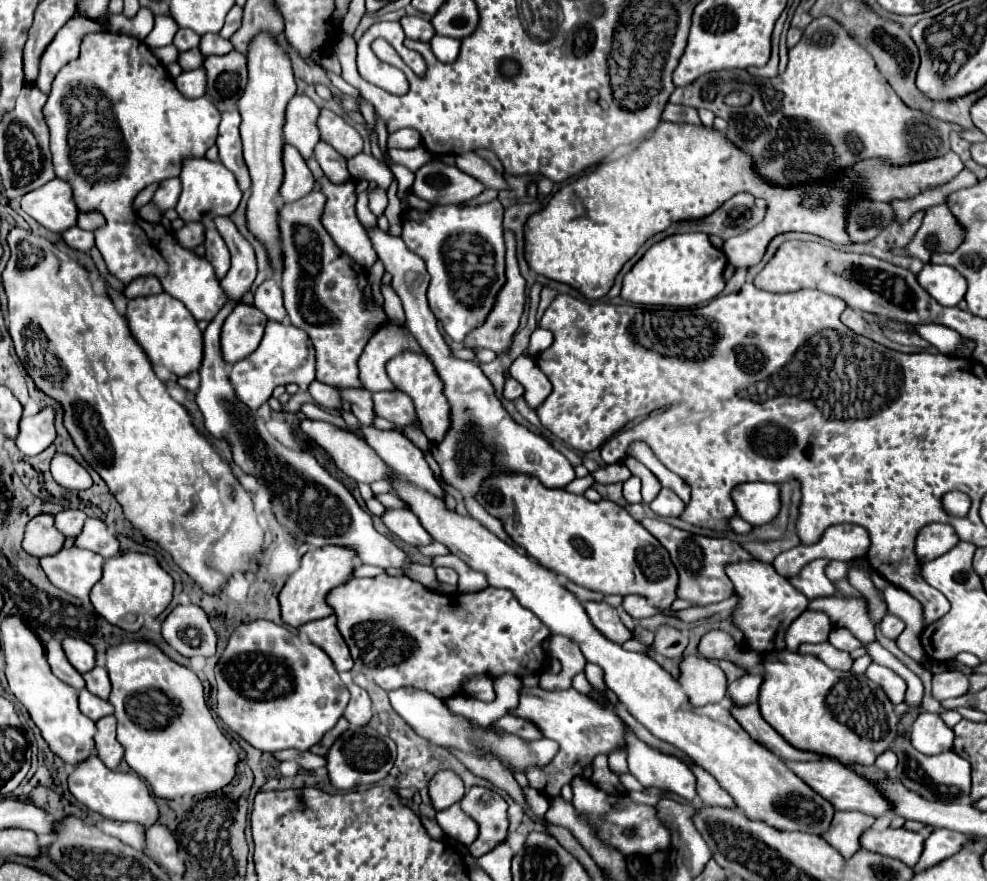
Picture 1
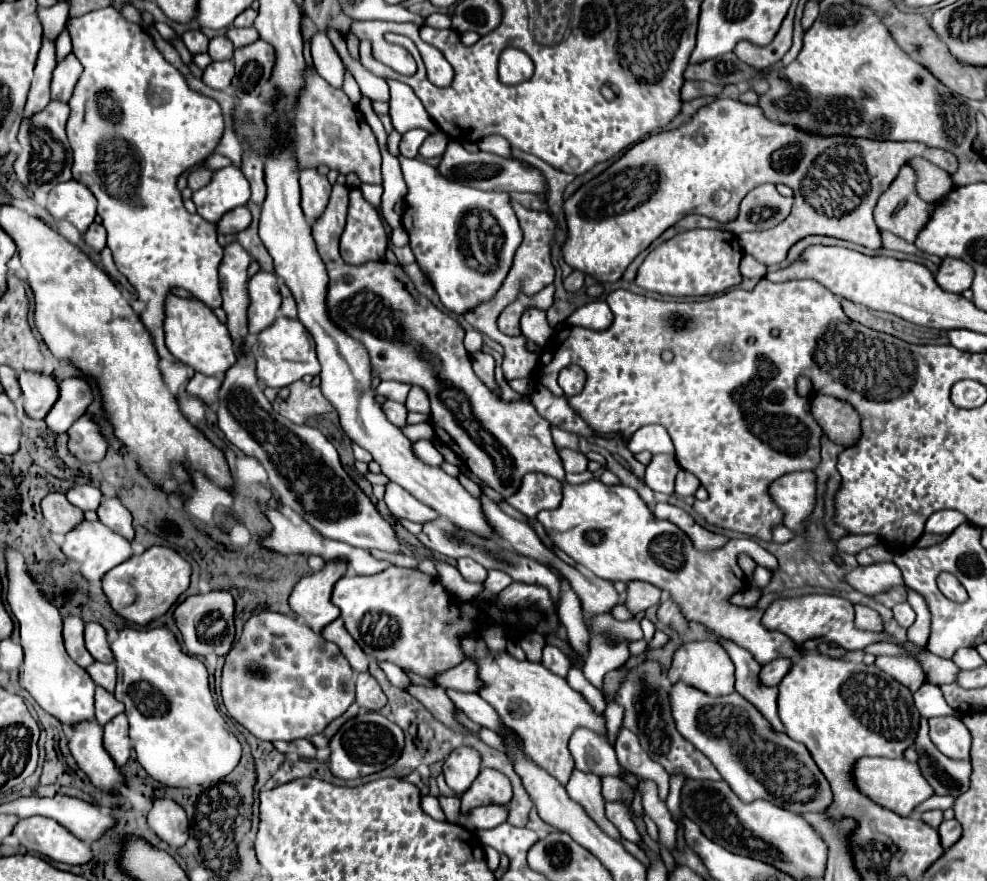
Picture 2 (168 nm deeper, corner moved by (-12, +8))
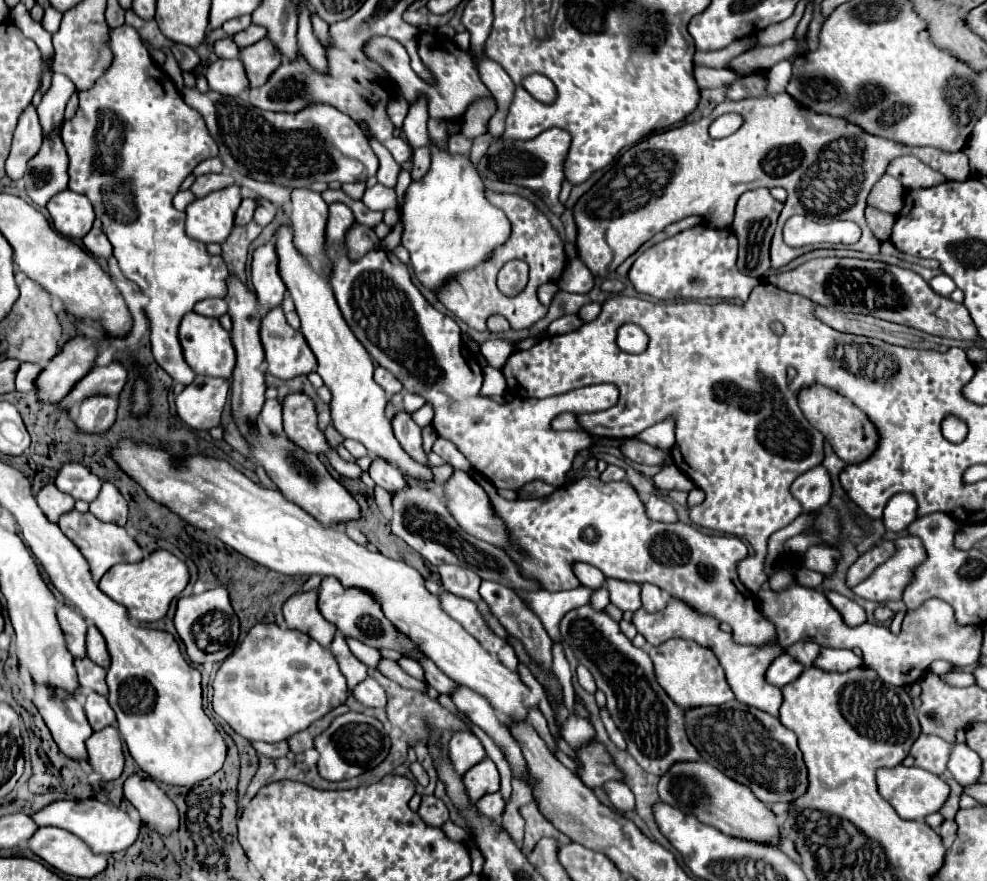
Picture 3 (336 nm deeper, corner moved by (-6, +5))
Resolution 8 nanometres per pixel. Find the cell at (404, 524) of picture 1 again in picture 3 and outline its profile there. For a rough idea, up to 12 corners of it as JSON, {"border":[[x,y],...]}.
{"border":[[373,459],[369,475],[391,495],[407,487],[405,477],[383,459]]}

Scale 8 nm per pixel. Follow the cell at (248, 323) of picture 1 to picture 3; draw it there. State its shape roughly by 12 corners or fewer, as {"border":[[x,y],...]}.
{"border":[[273,241],[253,253],[251,283],[265,311],[287,289],[277,271]]}

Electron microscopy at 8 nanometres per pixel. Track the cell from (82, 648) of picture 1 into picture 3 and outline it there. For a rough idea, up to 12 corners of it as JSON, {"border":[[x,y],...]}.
{"border":[[91,621],[87,625],[87,657],[105,669],[105,639]]}

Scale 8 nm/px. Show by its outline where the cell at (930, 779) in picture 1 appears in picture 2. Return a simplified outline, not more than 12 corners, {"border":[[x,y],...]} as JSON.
{"border":[[921,720],[917,764],[935,794],[969,790],[971,762],[945,758]]}

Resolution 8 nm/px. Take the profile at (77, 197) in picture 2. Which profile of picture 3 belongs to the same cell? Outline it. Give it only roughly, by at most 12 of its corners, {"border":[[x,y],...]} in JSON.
{"border":[[71,189],[47,203],[53,227],[71,239],[89,233],[95,213]]}

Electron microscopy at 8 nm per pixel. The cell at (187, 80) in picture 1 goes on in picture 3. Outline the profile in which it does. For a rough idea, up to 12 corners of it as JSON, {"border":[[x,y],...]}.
{"border":[[239,59],[207,67],[209,89],[239,95],[249,87]]}

